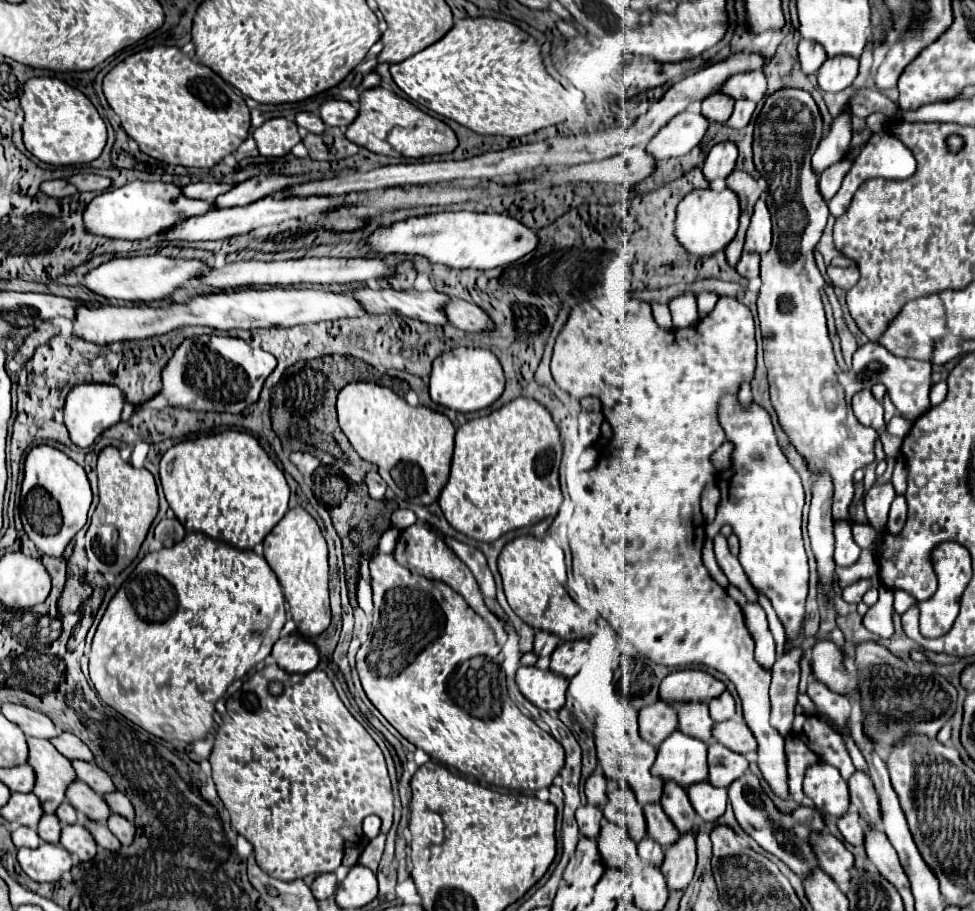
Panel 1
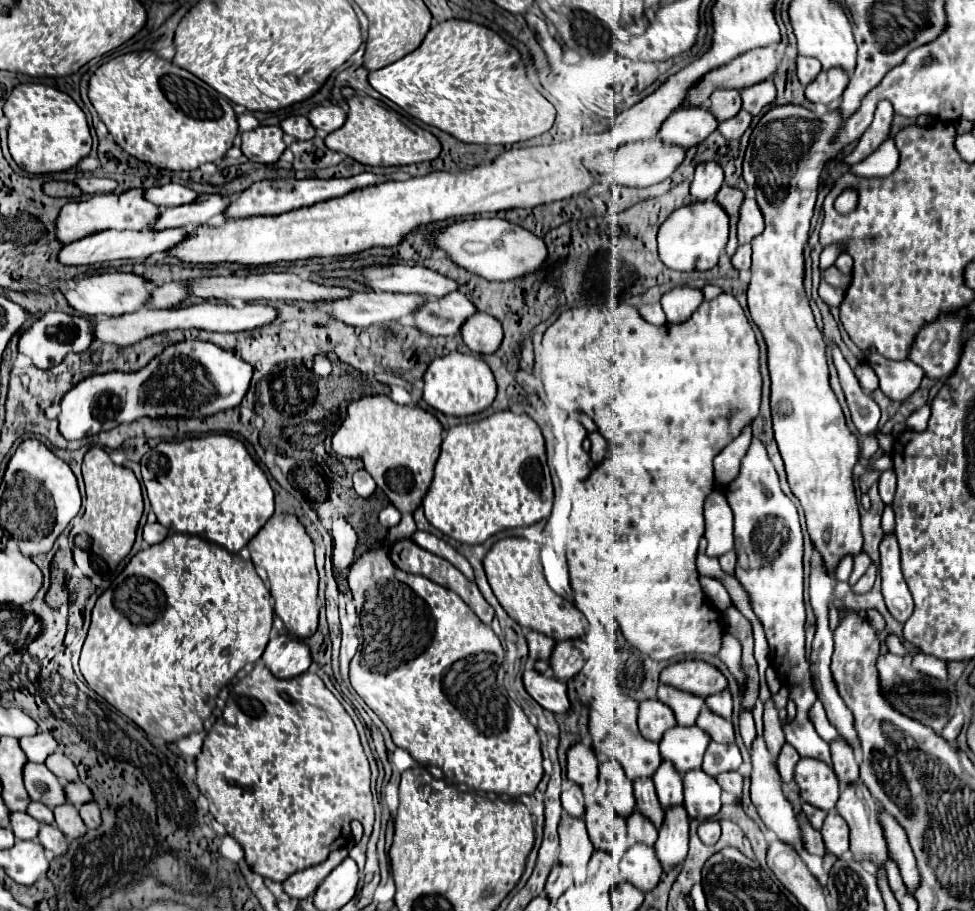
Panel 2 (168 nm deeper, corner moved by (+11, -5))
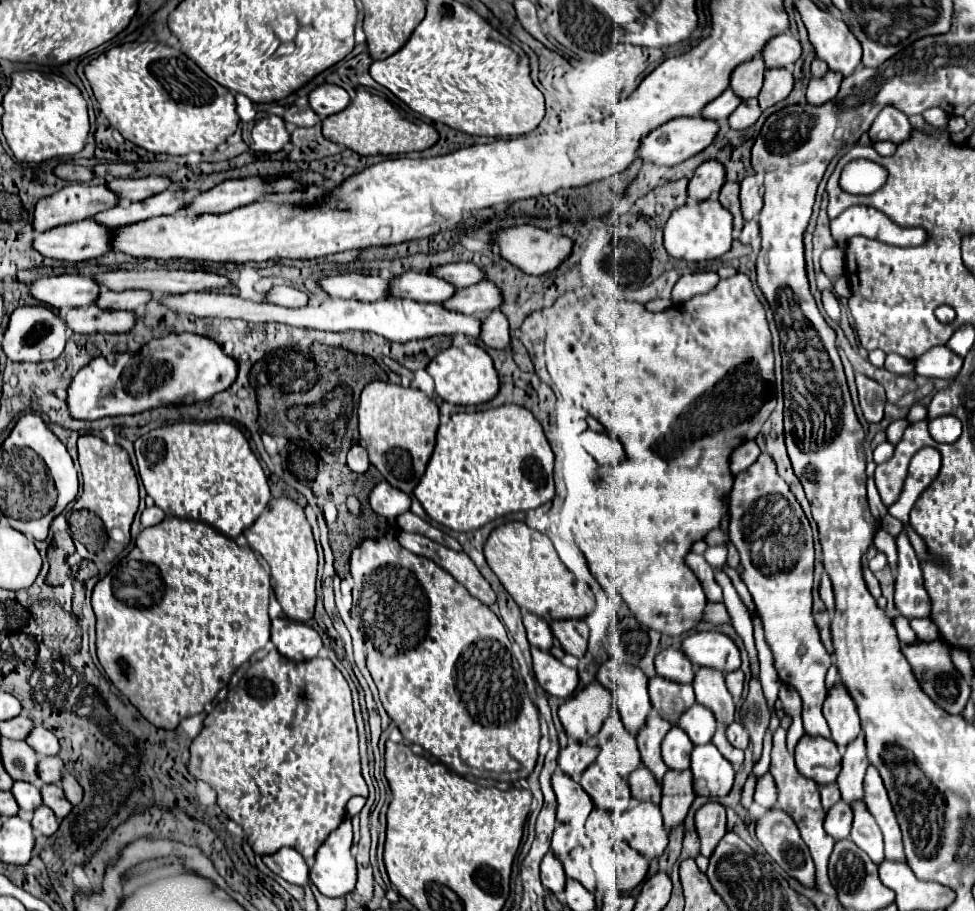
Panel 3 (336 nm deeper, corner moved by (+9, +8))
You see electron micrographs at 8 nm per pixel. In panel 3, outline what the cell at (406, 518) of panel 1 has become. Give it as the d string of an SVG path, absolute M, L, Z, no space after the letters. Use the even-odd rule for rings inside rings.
M381 481L369 493L369 505L377 515L383 515L385 519L391 521L397 519L401 513L409 511L411 495L389 485L387 481Z

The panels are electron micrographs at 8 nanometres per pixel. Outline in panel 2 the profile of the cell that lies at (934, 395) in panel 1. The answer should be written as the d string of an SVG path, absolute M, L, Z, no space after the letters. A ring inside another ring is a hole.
M925 404L925 406L921 406L919 410L915 410L909 418L907 418L907 426L909 428L913 428L913 430L925 430L925 426L927 426L927 420L929 420L929 414L931 414L931 408L929 408L929 404Z

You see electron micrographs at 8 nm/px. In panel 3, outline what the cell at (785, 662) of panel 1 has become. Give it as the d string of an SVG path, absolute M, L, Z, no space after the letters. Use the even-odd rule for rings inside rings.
M781 727L775 731L775 735L773 735L773 751L771 751L771 775L773 775L775 785L777 785L777 807L783 809L785 813L789 813L795 819L795 823L797 823L801 835L803 835L803 841L807 843L807 847L811 851L815 869L817 869L817 885L815 885L815 889L821 891L821 887L829 881L829 877L827 877L827 861L829 861L829 855L833 851L833 843L835 841L823 829L825 809L821 805L821 795L819 795L817 783L813 783L811 779L803 777L797 771L793 755L785 747L785 735L787 733Z

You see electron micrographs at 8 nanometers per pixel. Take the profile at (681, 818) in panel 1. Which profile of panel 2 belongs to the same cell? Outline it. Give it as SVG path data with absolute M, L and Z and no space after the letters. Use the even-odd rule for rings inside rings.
M661 764L657 768L657 772L653 774L653 782L655 782L655 790L661 802L663 810L669 810L673 806L683 804L683 784L681 784L681 776L677 776L677 772L673 772L673 768L669 768L669 764Z

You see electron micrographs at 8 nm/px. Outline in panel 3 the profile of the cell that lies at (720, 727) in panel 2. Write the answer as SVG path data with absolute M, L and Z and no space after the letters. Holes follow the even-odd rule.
M711 667L695 669L693 689L697 695L697 703L709 707L715 713L717 723L729 723L729 725L733 723L735 705L733 705L731 693L727 691L723 671L717 671Z

